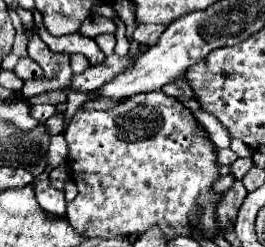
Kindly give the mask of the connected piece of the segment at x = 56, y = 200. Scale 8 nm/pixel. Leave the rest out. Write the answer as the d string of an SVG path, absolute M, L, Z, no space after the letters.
M49 180L35 182L35 196L37 196L37 202L41 204L43 210L47 210L47 212L51 212L51 214L65 216L65 212L67 212L65 192L63 192L63 190L55 190L55 188L49 184Z

